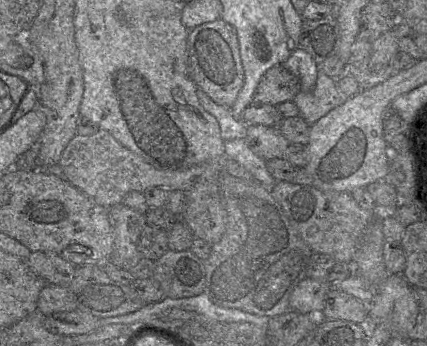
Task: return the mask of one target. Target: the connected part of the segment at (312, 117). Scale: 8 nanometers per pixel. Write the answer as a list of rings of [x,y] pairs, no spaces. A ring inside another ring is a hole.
[[[319,70],[314,89],[310,92],[299,91],[293,101],[299,109],[299,115],[311,126],[346,99],[339,92],[336,79]]]

